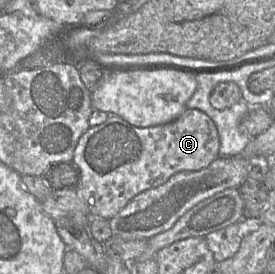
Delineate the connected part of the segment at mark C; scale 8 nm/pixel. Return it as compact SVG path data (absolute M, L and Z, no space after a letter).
M186 108L175 120L157 126L140 128L129 124L120 116L109 114L107 120L90 127L79 139L72 163L80 173L75 187L79 197L88 206L88 215L110 220L136 195L164 184L181 171L197 171L210 165L219 157L220 139L214 122L203 112Z

